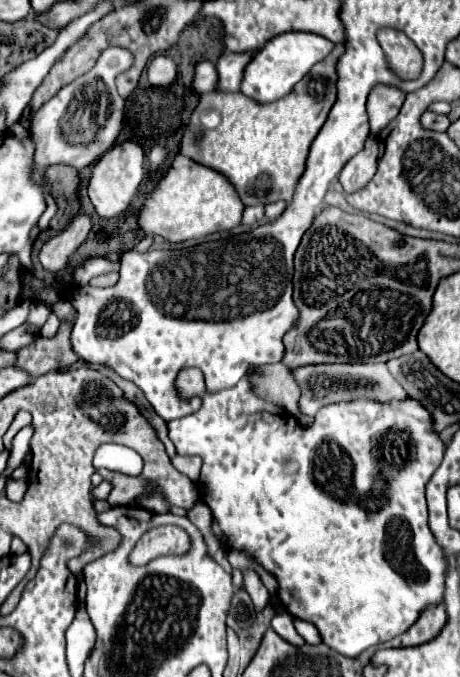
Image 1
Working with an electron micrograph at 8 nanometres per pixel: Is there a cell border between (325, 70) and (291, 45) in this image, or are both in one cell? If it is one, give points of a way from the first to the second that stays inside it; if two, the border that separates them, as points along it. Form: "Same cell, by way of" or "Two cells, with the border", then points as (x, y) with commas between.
Two cells, with the border (289, 93), (293, 91), (295, 84), (298, 84), (317, 62), (320, 62), (327, 56), (334, 48), (334, 43)

